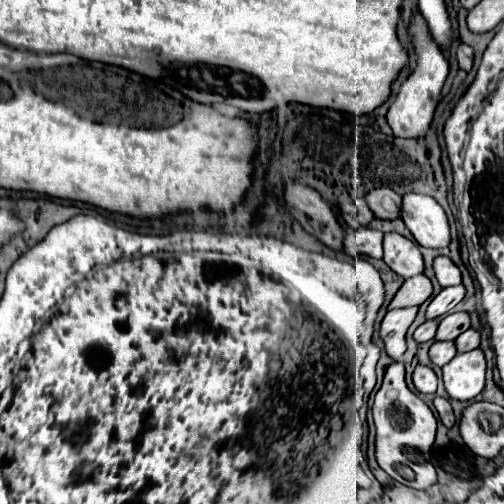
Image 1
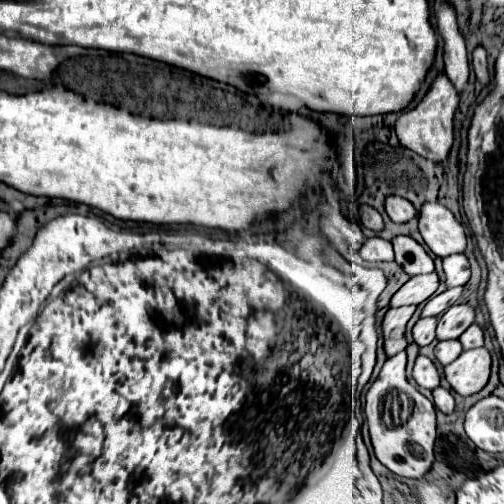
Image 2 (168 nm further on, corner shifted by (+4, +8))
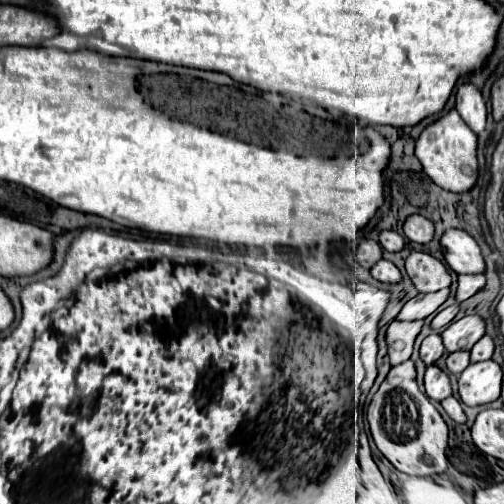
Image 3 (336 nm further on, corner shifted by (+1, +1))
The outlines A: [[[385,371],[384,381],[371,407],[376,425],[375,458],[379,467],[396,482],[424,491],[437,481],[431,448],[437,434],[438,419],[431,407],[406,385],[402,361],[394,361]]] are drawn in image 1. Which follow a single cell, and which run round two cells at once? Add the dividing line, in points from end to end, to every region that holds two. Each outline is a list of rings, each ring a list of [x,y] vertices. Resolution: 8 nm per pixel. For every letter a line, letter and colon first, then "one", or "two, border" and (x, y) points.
A: one

